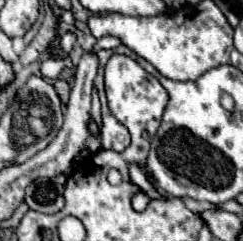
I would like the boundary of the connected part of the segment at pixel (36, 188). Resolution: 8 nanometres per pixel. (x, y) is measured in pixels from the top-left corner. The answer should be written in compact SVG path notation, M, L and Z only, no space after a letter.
M57 175L51 179L35 179L25 189L25 203L33 211L41 213L57 213L63 209L63 189L65 189L65 175Z

